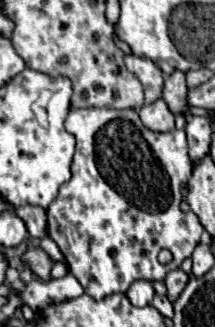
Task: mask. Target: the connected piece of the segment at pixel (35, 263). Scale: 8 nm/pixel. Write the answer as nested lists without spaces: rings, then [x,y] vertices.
[[[28,250],[26,254],[24,254],[24,262],[28,262],[30,264],[30,268],[32,268],[32,272],[34,274],[38,274],[44,282],[48,282],[48,280],[52,280],[52,276],[50,276],[50,268],[52,268],[52,260],[50,260],[50,256],[46,254],[46,252],[42,252],[42,250]]]

